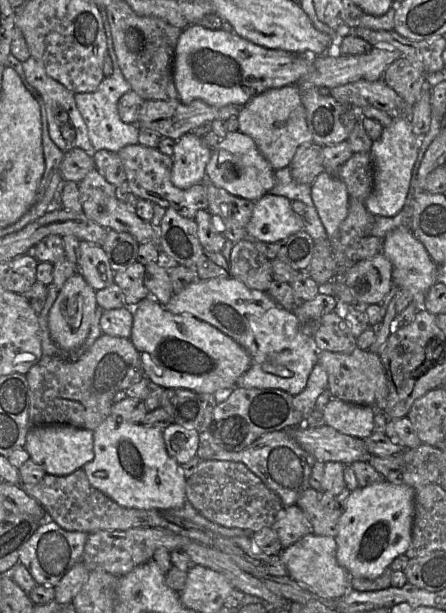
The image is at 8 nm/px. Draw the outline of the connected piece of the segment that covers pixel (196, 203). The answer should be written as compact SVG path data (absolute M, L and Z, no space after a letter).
M141 144L127 145L120 149L118 155L121 159L126 183L133 194L138 198L150 200L164 208L173 208L180 215L194 219L199 210L208 209L208 198L204 183L196 184L188 189L176 187L172 180L172 157L161 153L157 148Z

